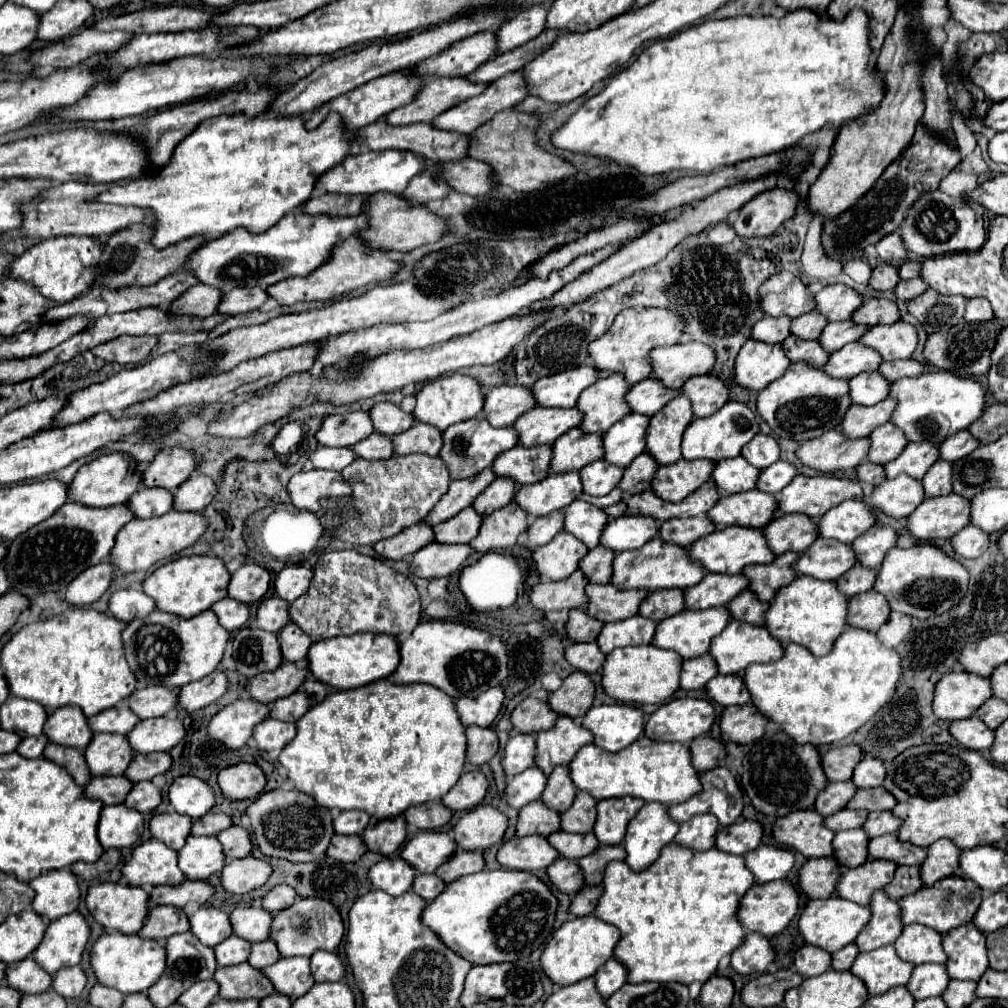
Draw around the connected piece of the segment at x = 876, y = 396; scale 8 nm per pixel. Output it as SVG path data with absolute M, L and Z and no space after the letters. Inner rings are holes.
M862 372L850 380L850 398L854 404L874 406L888 398L890 382L878 372Z

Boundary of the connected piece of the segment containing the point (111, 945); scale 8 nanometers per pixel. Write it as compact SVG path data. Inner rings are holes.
M112 932L112 934L104 934L96 940L90 962L92 962L94 974L98 976L100 984L104 984L108 988L116 988L124 994L146 992L162 976L162 972L166 968L166 946L164 946L164 942L158 942L158 940Z

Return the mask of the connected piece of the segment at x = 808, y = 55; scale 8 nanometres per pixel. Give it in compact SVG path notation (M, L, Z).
M854 8L840 22L830 20L828 16L822 18L810 10L794 10L782 18L750 14L750 16L734 16L734 18L724 18L724 20L708 20L708 22L702 22L700 26L686 28L686 30L670 36L670 38L656 40L654 44L650 44L626 70L622 70L618 76L614 76L602 92L598 92L596 96L590 96L568 118L568 122L562 124L550 136L550 142L554 148L578 152L578 154L588 154L588 156L596 156L596 158L608 158L616 164L634 168L646 176L664 174L670 170L694 170L698 174L708 174L708 172L714 172L722 166L732 166L734 162L740 162L746 158L782 152L786 148L792 148L802 136L820 130L828 122L836 122L840 126L846 120L852 120L860 114L874 110L880 104L884 92L882 92L882 74L878 74L876 70L868 70L870 56L872 56L872 50L868 46L868 14L864 10L858 10L858 8Z

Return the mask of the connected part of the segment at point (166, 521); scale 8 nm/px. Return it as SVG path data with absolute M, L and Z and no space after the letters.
M170 510L162 516L156 518L136 518L128 522L116 538L116 546L112 550L112 564L120 572L138 572L138 570L148 570L158 562L168 560L170 556L182 552L184 548L192 546L194 542L200 540L200 536L206 532L208 520L200 512L180 512L180 510Z

